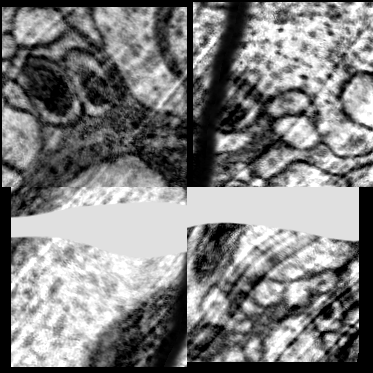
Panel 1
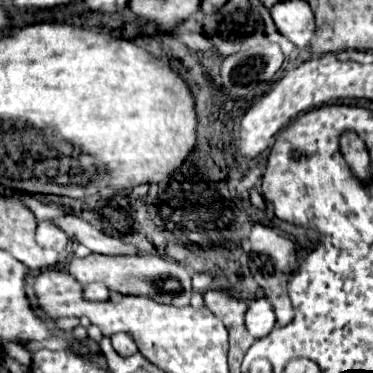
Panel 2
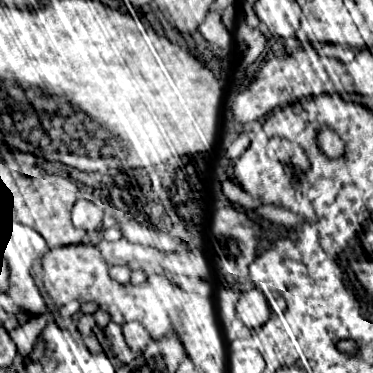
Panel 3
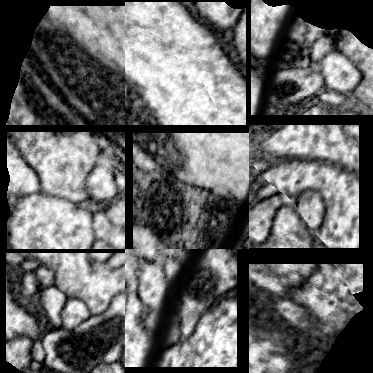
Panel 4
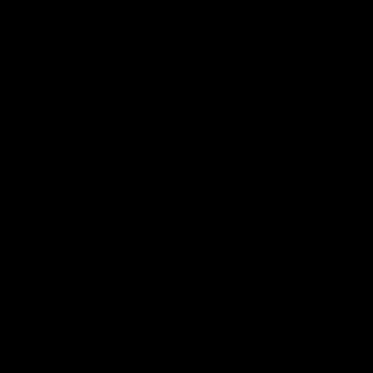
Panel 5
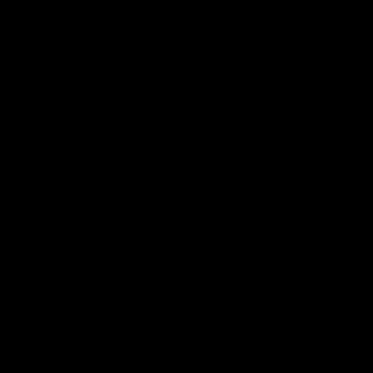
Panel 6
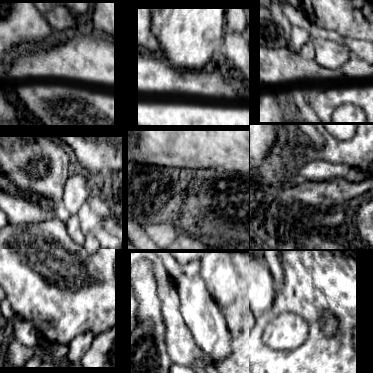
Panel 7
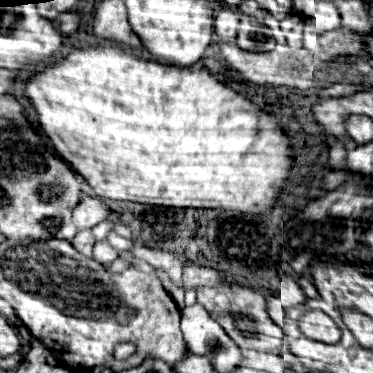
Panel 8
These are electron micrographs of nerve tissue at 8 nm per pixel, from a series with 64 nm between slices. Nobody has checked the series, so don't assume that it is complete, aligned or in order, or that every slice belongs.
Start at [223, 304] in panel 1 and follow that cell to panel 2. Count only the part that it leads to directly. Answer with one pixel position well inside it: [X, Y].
[94, 291]

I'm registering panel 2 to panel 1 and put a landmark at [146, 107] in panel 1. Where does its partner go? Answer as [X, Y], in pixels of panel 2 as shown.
[233, 129]

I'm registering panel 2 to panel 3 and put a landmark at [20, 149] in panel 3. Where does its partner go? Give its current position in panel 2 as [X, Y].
[12, 184]

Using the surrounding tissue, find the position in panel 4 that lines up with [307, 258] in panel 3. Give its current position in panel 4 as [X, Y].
[268, 343]

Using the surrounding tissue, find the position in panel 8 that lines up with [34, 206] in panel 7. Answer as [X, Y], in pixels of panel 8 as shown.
[34, 226]

